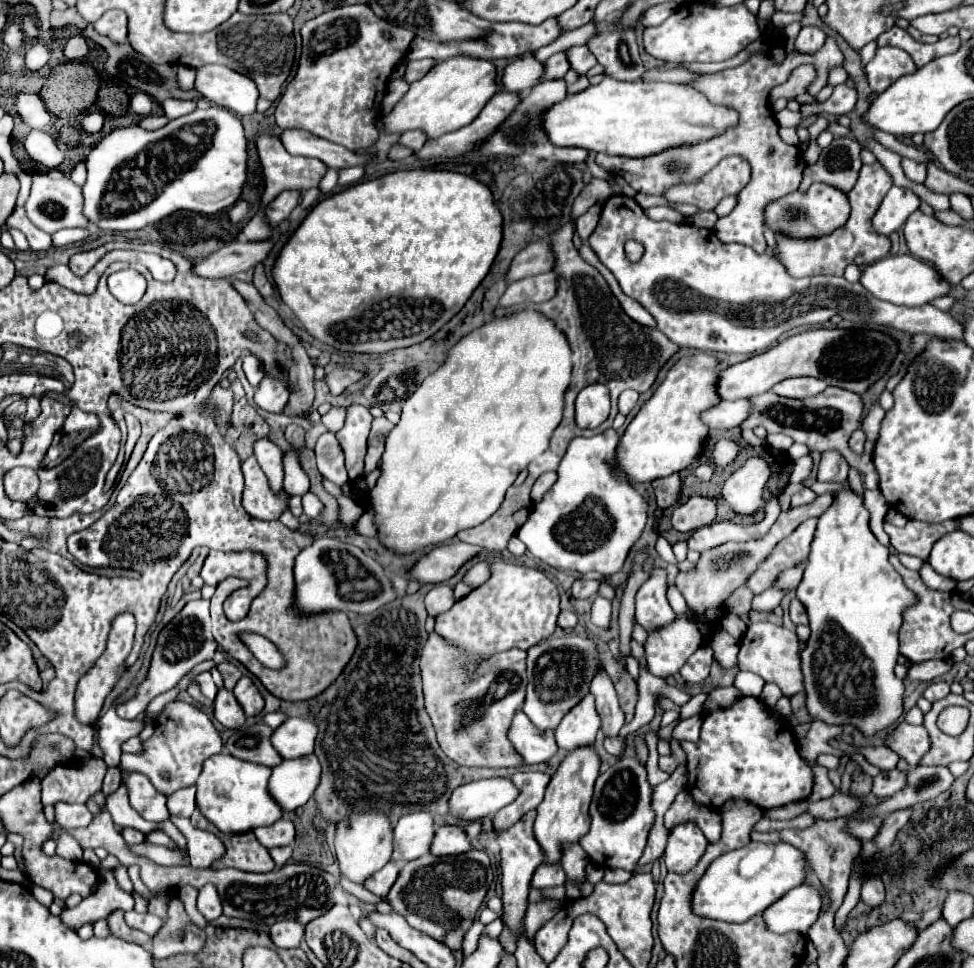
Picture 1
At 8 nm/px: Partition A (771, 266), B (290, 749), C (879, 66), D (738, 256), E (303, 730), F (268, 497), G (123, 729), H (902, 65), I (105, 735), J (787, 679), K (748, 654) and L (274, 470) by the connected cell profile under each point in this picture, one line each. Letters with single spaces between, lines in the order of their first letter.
A D
B E
C H
F
G I
J K
L

